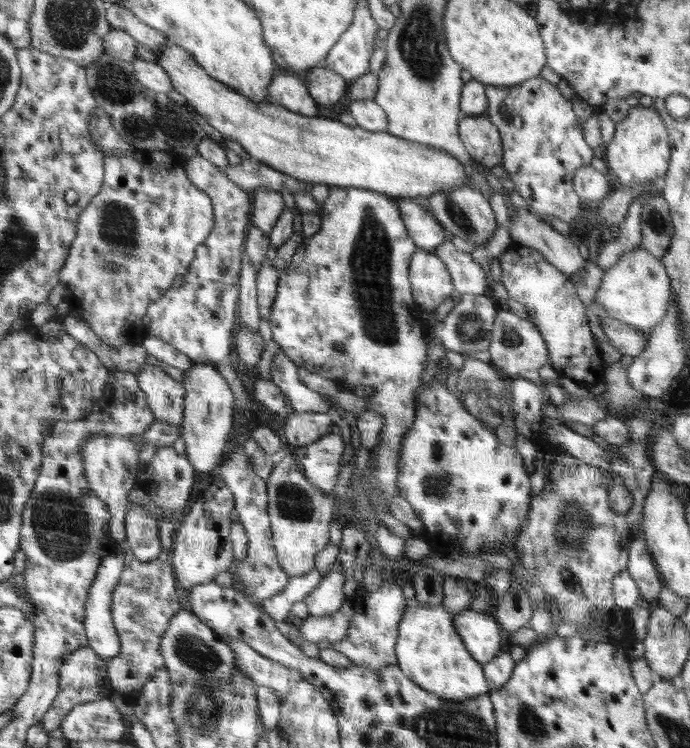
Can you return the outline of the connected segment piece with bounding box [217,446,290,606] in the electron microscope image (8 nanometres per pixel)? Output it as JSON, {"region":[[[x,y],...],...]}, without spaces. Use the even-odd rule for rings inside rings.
{"region":[[[243,446],[228,451],[224,455],[222,466],[219,467],[217,476],[226,483],[234,495],[236,512],[238,512],[239,521],[244,526],[248,537],[246,557],[234,563],[235,576],[239,579],[237,582],[244,586],[244,592],[250,594],[252,598],[256,598],[256,602],[260,606],[263,600],[281,591],[290,578],[278,565],[276,551],[274,551],[272,544],[272,531],[270,531],[270,519],[267,511],[267,482],[254,473]]]}

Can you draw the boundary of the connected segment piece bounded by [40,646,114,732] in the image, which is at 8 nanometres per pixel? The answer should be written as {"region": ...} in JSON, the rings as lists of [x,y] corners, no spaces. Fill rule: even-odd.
{"region":[[[89,646],[74,650],[72,654],[68,654],[64,658],[64,664],[60,666],[60,674],[58,674],[58,677],[60,677],[60,680],[58,680],[58,694],[40,722],[44,732],[50,732],[60,727],[60,722],[64,720],[64,716],[74,706],[111,696],[114,690],[110,686],[107,666],[108,660],[96,654]]]}

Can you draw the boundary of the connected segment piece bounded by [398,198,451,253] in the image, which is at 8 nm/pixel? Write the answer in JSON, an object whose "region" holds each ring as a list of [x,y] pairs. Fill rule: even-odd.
{"region":[[[400,198],[398,207],[400,207],[402,221],[408,235],[417,247],[422,247],[422,251],[427,250],[433,253],[434,248],[438,248],[450,239],[451,236],[440,225],[433,213],[429,209],[422,208],[415,199]]]}

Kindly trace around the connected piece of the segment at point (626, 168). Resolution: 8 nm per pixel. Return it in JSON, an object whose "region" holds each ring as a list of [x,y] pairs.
{"region":[[[632,107],[629,114],[616,123],[612,140],[608,141],[603,160],[616,176],[619,188],[630,188],[646,182],[659,182],[666,174],[671,148],[668,130],[663,126],[660,114],[652,107]]]}

